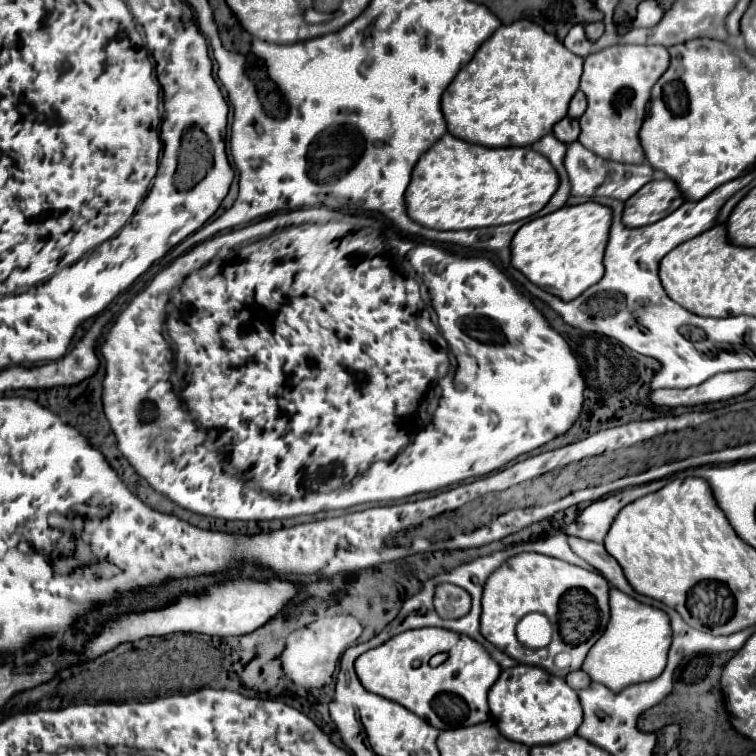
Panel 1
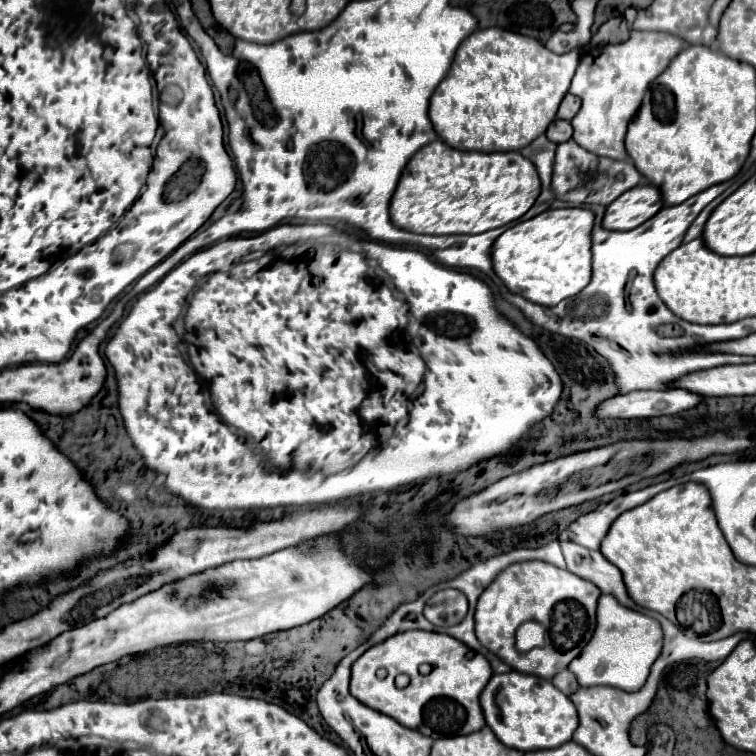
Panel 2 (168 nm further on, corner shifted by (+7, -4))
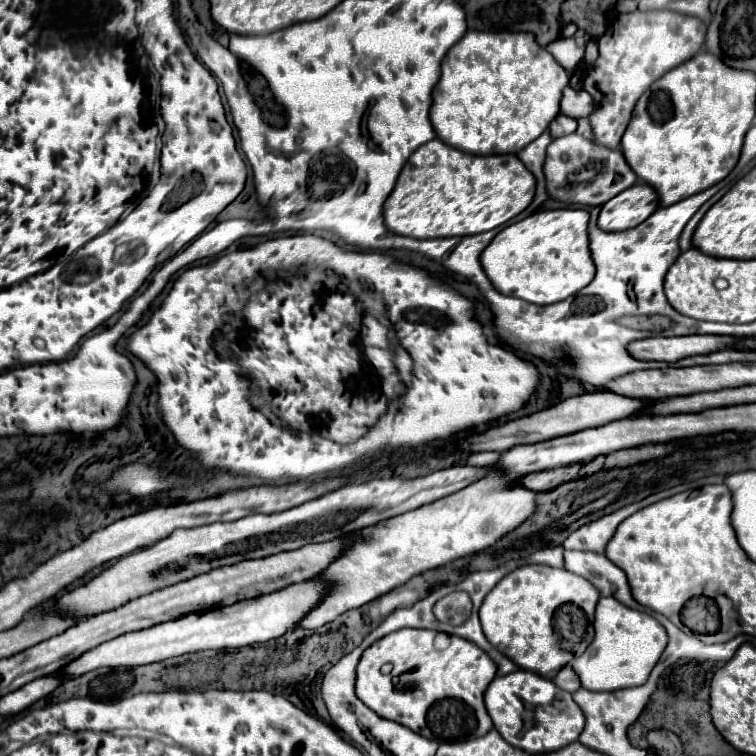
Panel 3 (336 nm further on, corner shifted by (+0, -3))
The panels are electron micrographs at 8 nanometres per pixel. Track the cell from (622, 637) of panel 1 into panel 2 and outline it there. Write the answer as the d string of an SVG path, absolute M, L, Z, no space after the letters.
M604 594L598 600L598 622L592 640L584 646L582 654L570 662L580 686L612 686L626 692L640 690L650 674L654 660L662 650L660 622L622 606L614 596Z

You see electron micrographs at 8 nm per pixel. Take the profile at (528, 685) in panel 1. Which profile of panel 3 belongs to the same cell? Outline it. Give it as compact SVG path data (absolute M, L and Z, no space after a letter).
M521 669L491 681L485 691L485 707L501 737L529 755L551 753L577 741L585 725L583 711L575 705L569 693L557 689L553 681Z

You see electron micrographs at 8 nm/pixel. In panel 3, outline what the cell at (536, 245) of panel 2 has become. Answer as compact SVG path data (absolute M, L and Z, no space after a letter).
M583 209L537 211L501 229L481 253L481 265L503 295L513 295L535 305L551 305L587 287L595 277L587 237L589 213Z

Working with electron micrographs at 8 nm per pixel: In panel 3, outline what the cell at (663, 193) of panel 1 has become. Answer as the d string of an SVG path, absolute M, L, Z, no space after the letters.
M635 183L609 199L599 213L597 227L603 231L625 231L643 223L659 207L657 193L651 185Z

